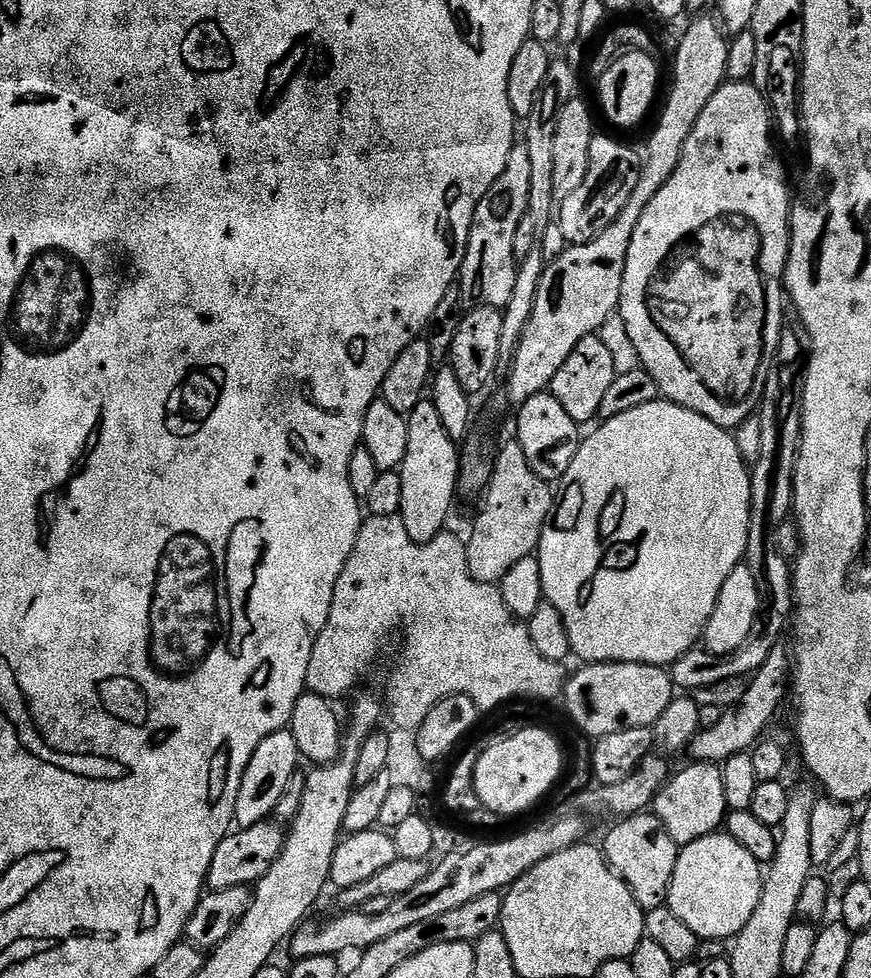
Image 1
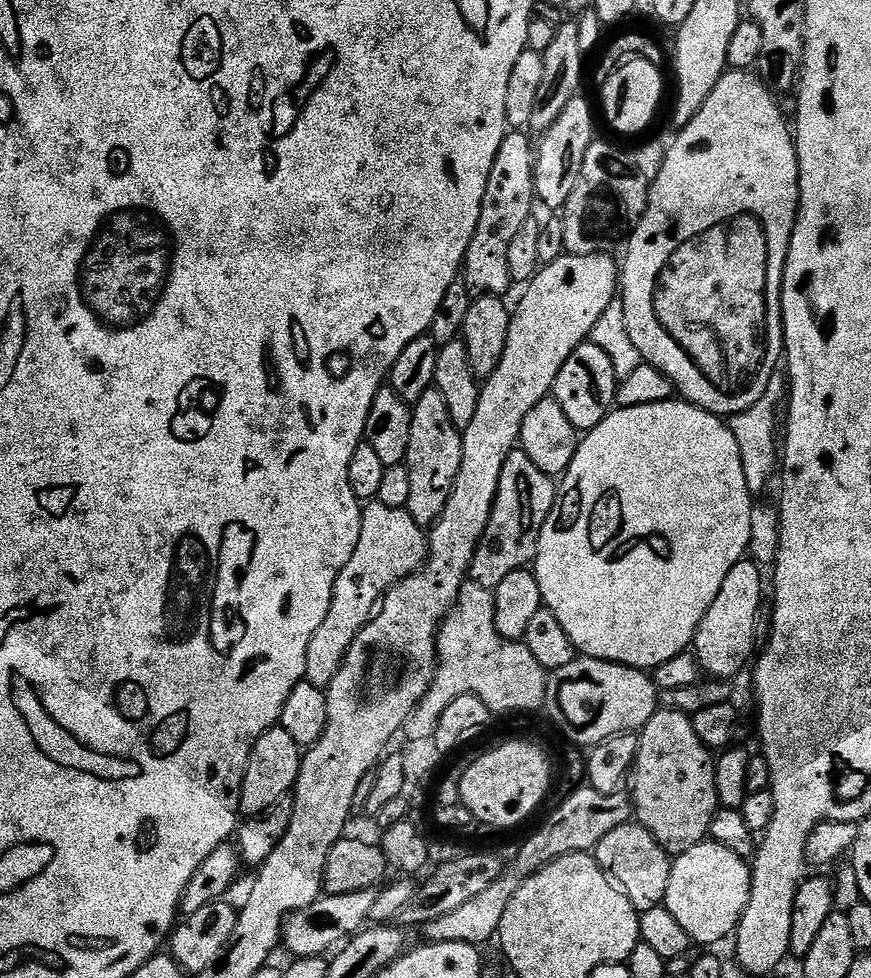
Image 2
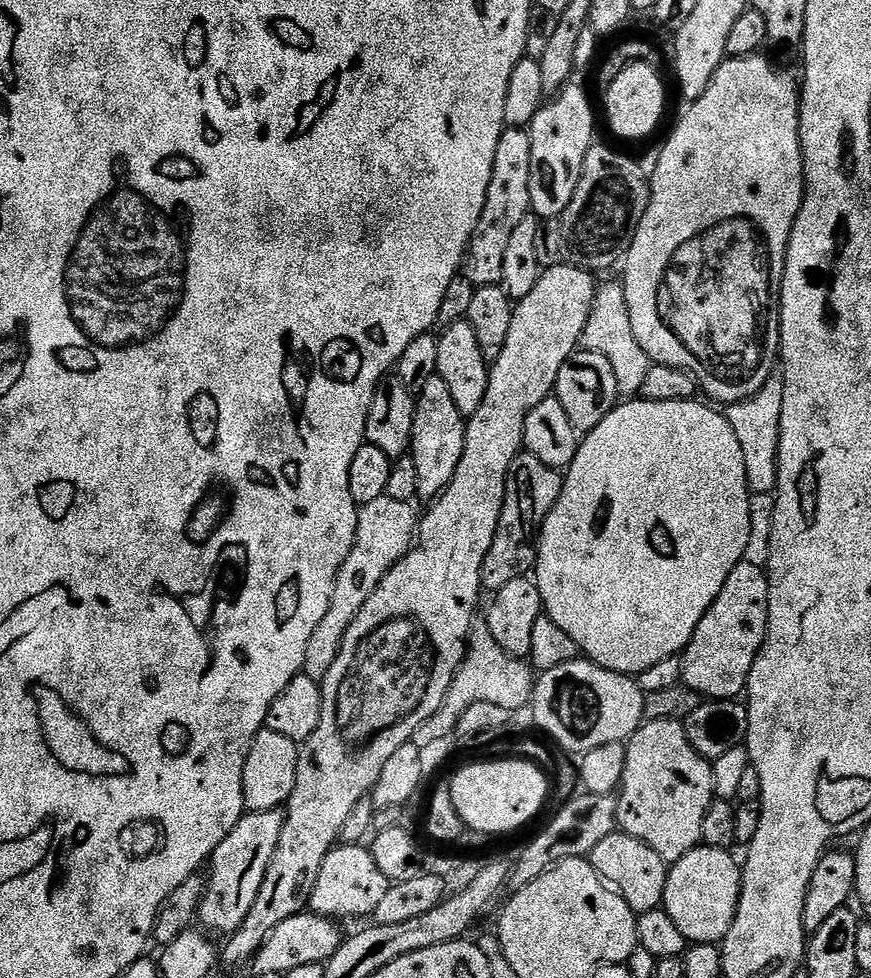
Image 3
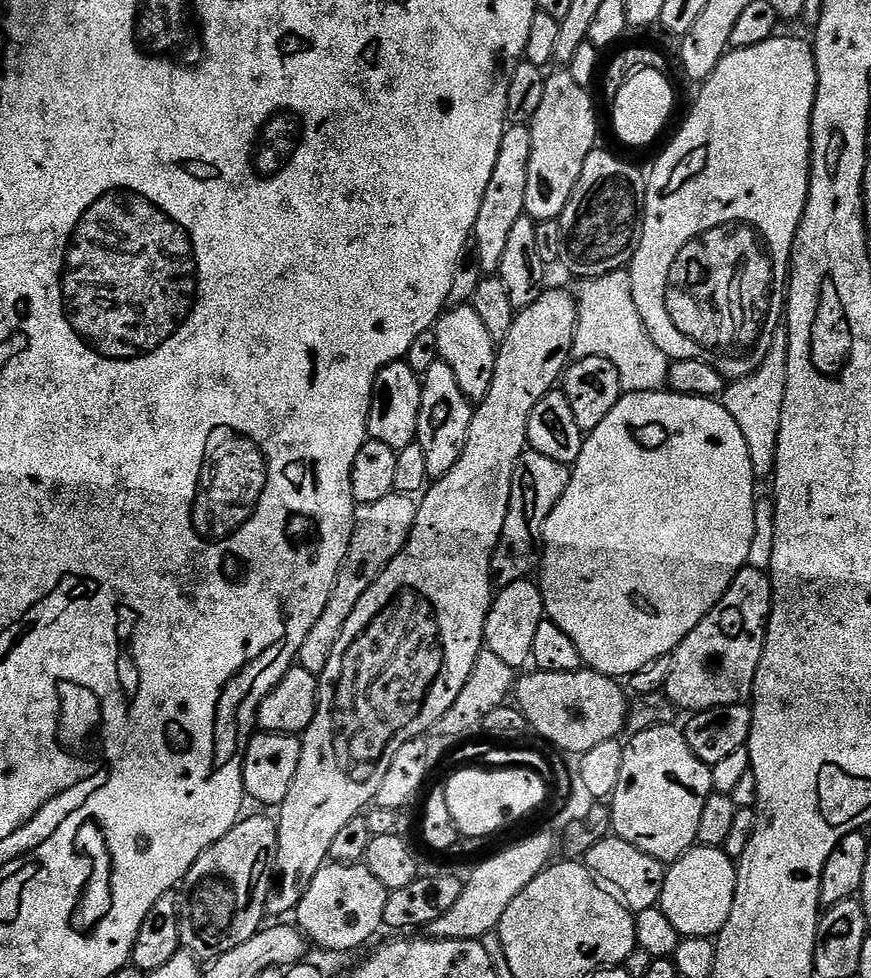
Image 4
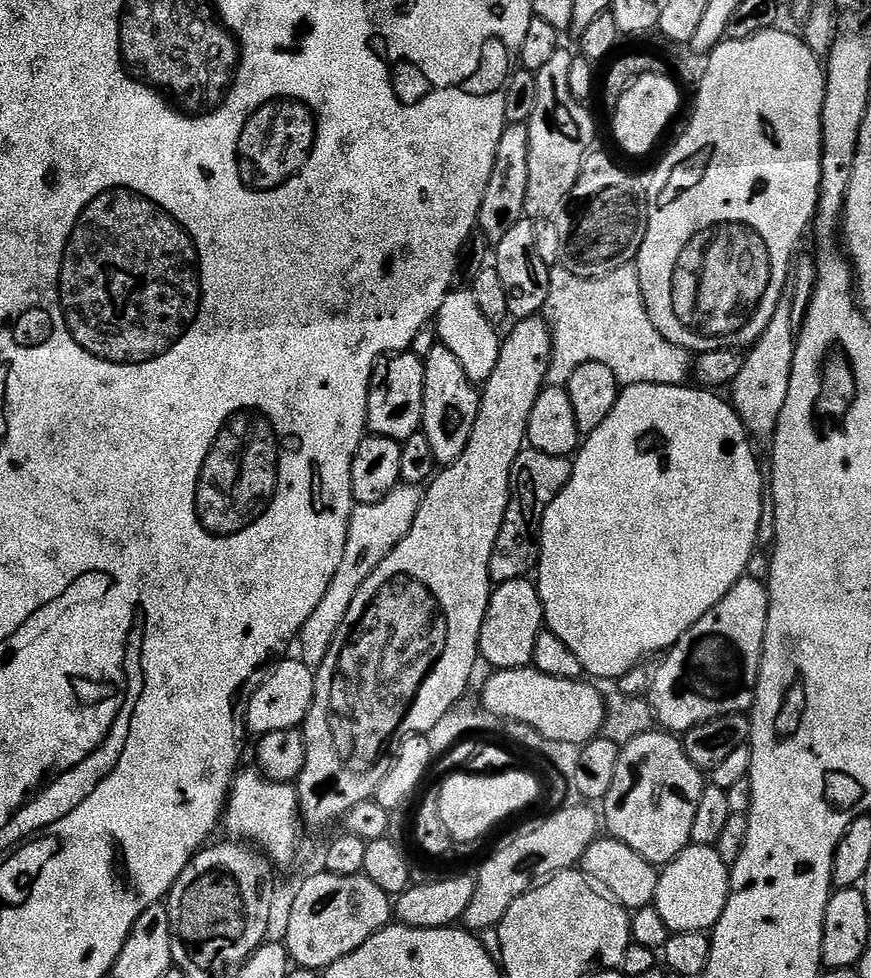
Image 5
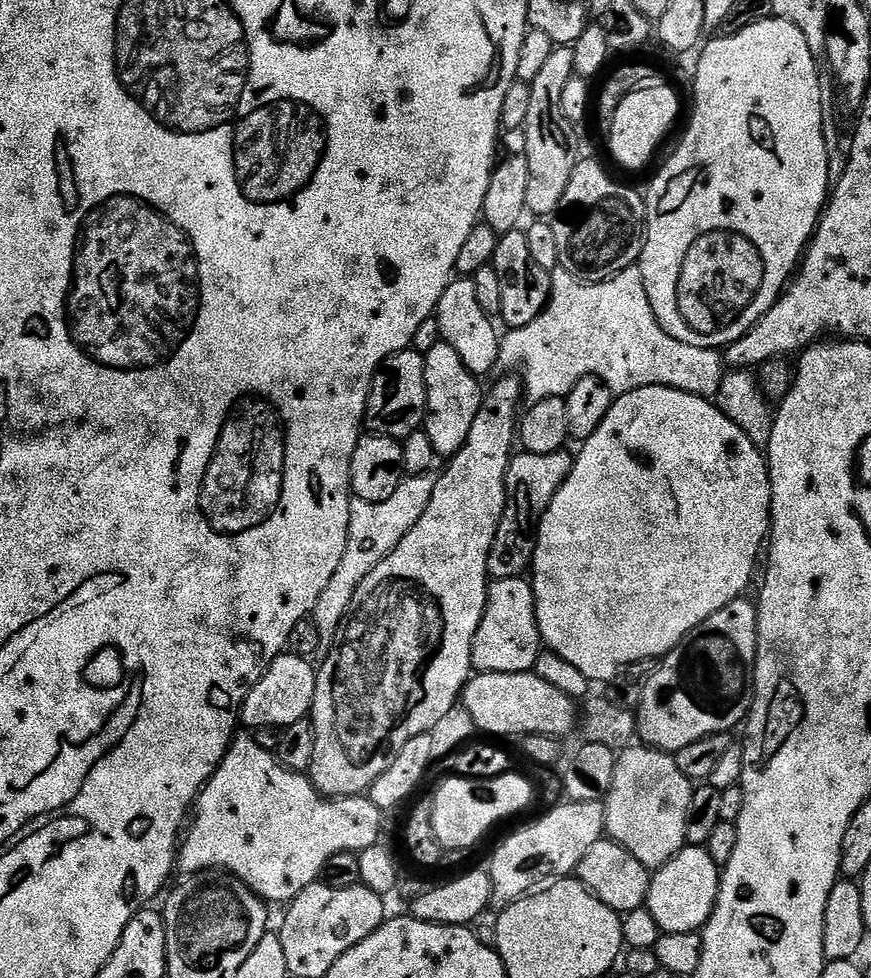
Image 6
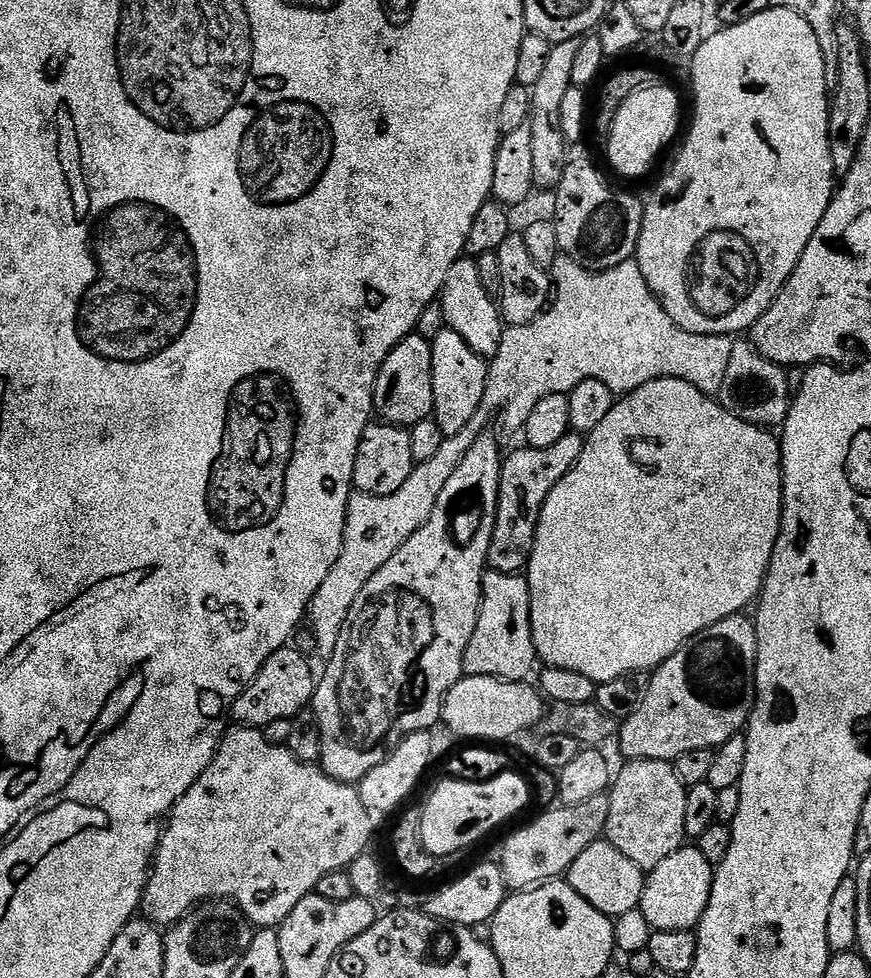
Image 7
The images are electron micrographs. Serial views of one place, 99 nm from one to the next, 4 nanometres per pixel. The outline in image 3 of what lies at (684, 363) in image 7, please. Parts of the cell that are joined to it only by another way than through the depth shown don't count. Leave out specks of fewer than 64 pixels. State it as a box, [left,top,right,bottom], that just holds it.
[303,283,650,682]

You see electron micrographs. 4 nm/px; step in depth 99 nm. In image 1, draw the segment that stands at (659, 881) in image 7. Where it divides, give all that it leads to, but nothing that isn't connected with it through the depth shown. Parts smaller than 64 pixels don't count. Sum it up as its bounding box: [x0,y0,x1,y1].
[667,831,762,942]

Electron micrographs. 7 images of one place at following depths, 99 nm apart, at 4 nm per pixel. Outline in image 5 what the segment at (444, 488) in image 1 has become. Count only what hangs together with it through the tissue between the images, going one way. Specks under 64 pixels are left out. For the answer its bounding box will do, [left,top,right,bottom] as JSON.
[422,342,480,466]

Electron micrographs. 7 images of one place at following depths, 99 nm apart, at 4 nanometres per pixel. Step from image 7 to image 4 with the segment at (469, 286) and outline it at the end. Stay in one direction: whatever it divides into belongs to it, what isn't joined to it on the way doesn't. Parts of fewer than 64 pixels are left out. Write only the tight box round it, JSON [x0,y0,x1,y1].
[434,306,498,405]

